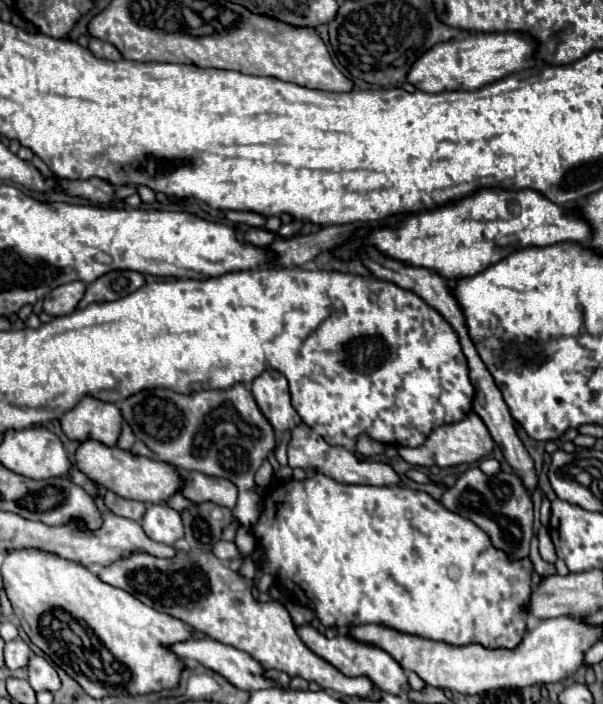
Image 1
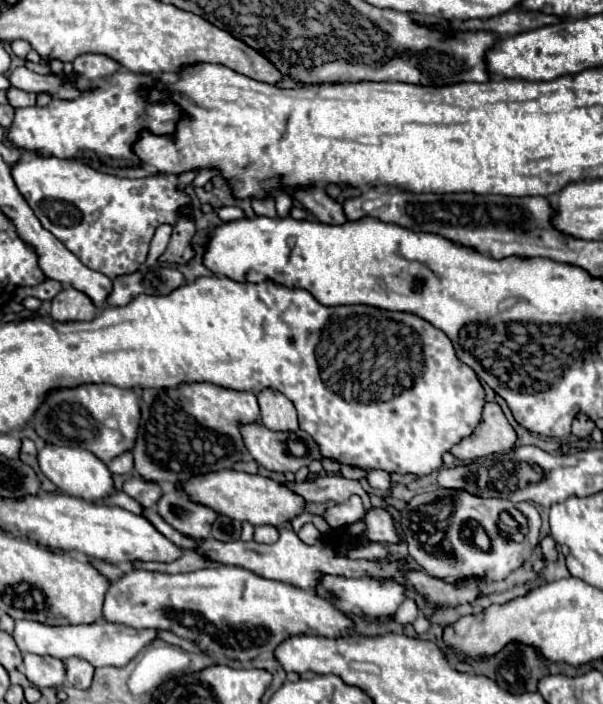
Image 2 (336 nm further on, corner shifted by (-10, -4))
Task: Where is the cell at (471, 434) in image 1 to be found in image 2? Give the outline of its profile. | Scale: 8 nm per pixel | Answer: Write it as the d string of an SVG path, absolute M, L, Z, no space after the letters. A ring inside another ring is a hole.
M485 403L483 419L475 427L475 433L461 439L451 453L461 461L475 461L493 453L505 453L515 447L517 433L509 425L499 403Z

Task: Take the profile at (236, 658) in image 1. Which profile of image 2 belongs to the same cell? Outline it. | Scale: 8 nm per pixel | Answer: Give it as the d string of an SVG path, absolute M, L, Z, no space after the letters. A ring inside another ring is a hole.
M17 619L13 639L23 653L49 655L57 659L81 657L93 667L125 667L143 647L155 639L155 631L135 631L133 627L119 627L117 623L81 623L81 625L45 625L39 621Z

